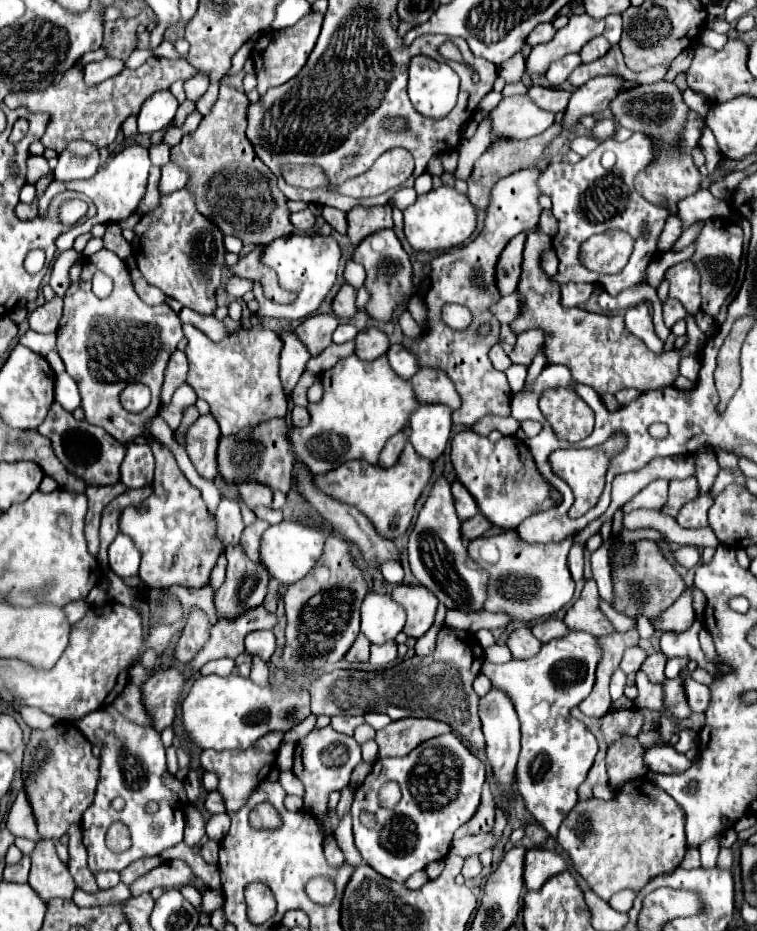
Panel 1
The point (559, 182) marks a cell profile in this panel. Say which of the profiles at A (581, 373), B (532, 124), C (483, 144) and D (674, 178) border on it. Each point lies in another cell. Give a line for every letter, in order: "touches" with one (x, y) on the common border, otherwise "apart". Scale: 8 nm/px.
A: touches (554, 282)
B: apart
C: apart
D: touches (644, 169)

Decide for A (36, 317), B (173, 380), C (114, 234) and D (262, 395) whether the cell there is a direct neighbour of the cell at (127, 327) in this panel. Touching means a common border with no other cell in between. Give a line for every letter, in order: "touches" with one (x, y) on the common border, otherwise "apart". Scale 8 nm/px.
A: touches (61, 314)
B: touches (164, 377)
C: touches (114, 253)
D: touches (182, 330)

